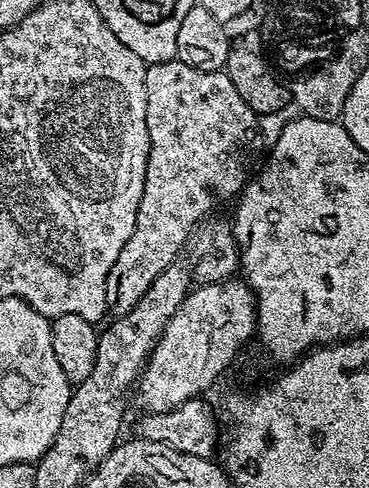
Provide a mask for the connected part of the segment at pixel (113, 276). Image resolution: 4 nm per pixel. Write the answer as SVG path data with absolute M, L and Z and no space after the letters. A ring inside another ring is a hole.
M177 59L146 67L146 130L150 134L150 154L134 234L130 234L114 266L110 266L110 274L106 274L106 306L113 317L134 310L138 298L150 290L150 282L154 282L154 278L158 278L158 274L183 253L180 251L184 243L191 238L200 220L207 221L219 204L239 197L257 167L256 151L262 148L256 112L242 102L227 71L194 70L194 66L186 66L186 62Z

